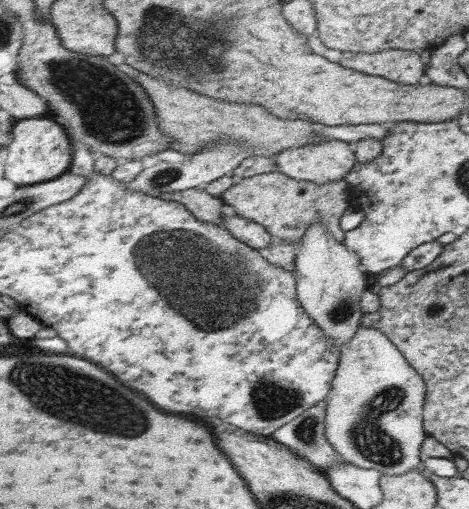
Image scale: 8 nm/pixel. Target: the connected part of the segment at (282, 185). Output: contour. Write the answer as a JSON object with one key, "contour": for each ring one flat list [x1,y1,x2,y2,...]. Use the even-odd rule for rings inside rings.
{"contour":[[278,171,248,175,246,179,237,180,221,198,232,212,265,225,276,238,298,244,309,227,320,222,325,224,336,241,342,242,345,232,339,228,339,223,345,211,350,210,350,190,343,179,316,184]]}

